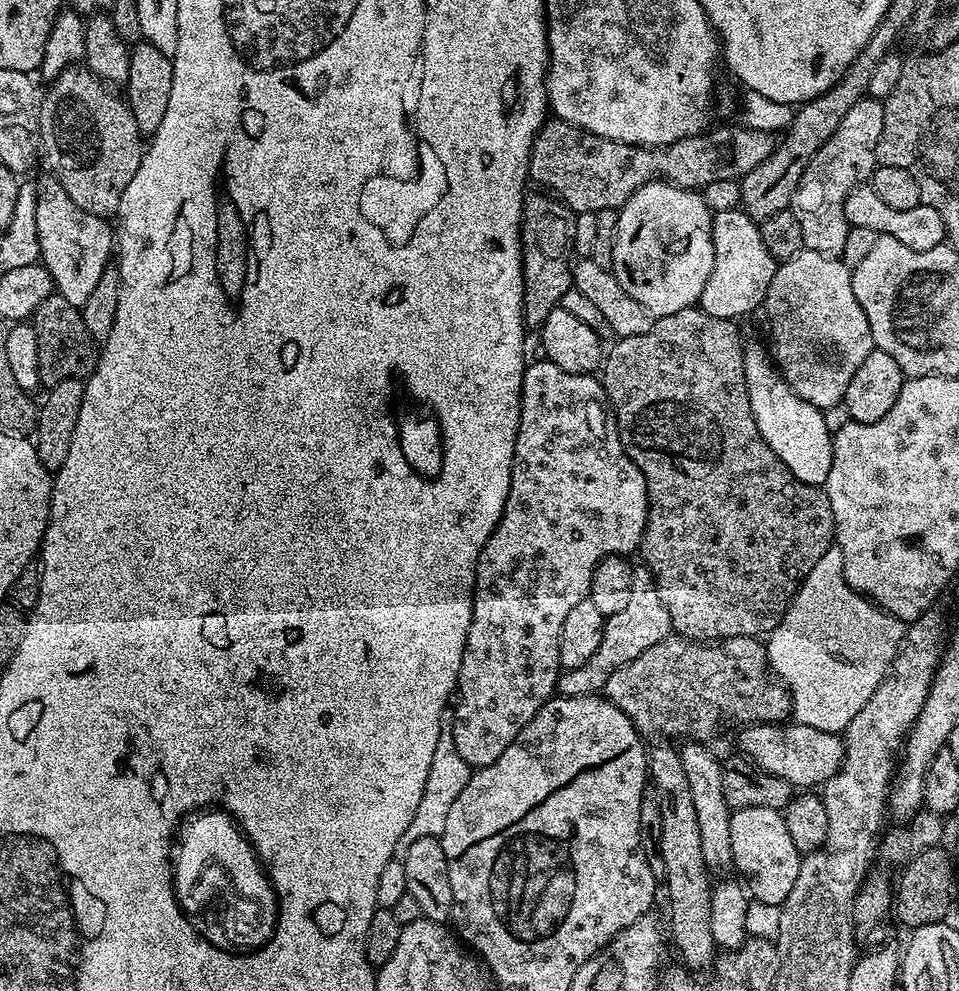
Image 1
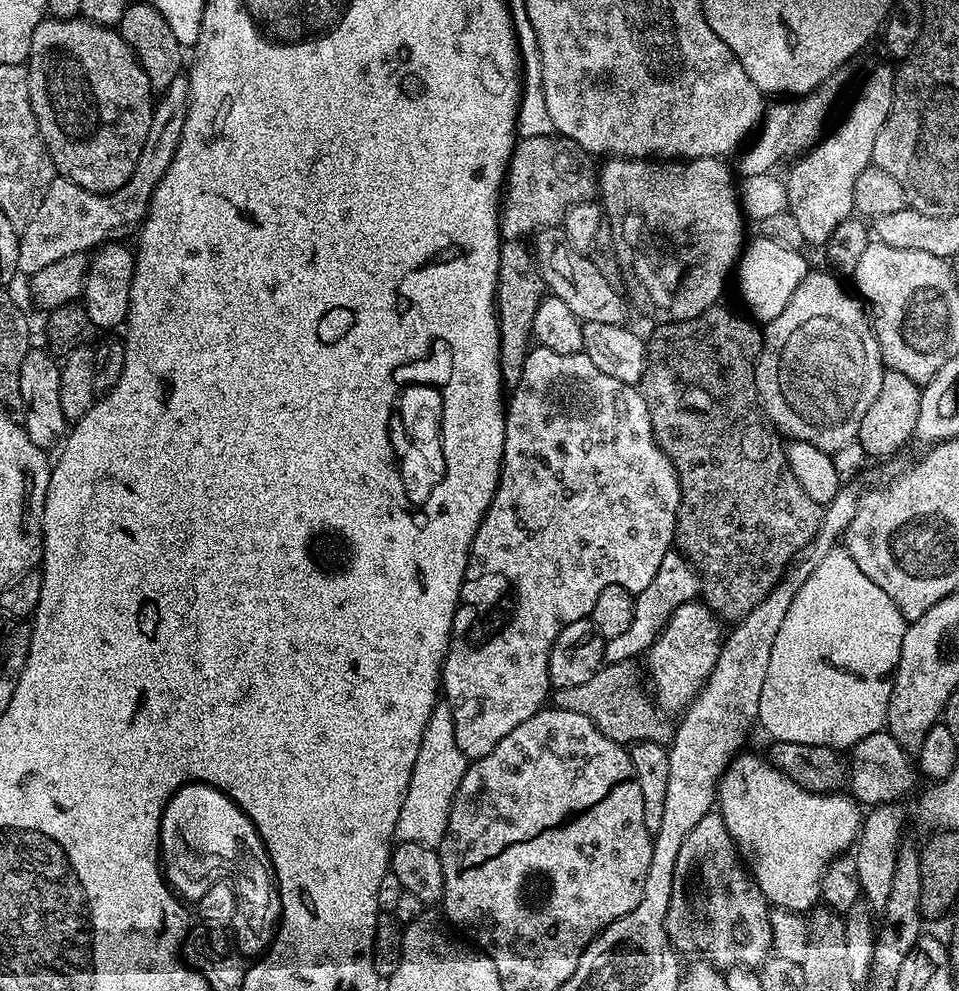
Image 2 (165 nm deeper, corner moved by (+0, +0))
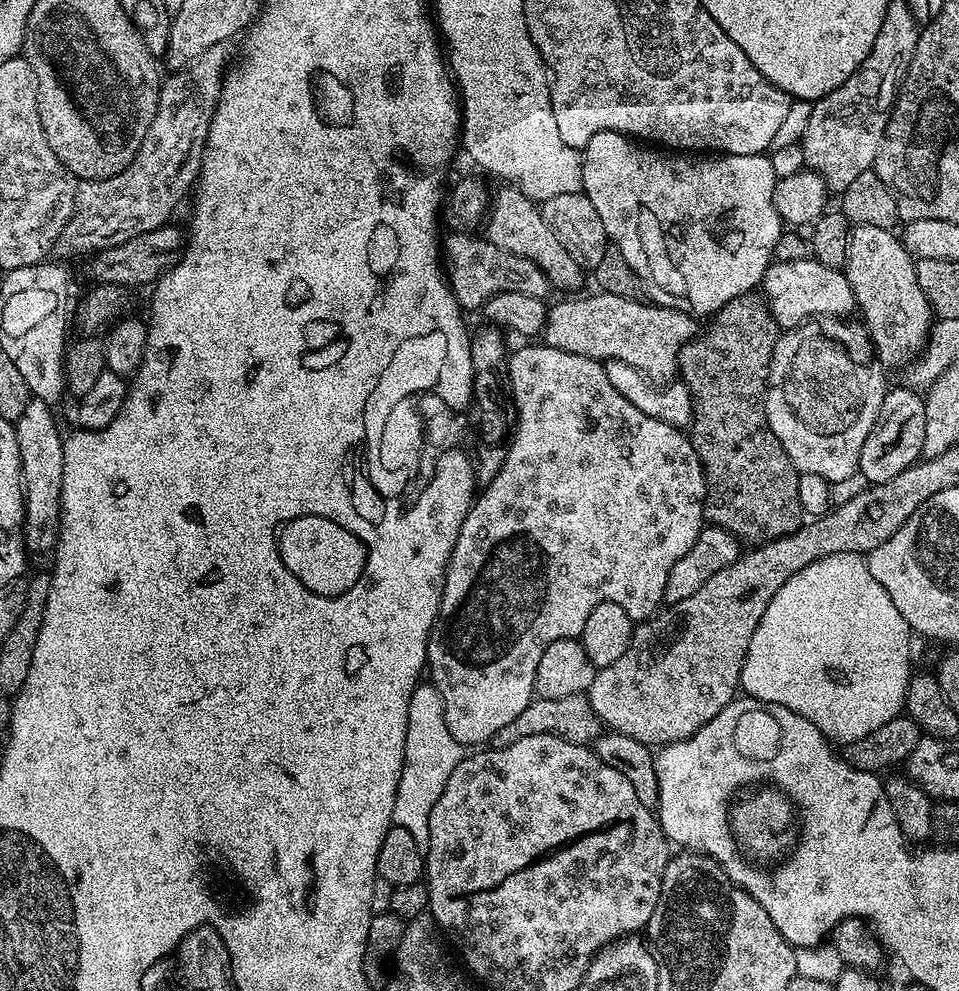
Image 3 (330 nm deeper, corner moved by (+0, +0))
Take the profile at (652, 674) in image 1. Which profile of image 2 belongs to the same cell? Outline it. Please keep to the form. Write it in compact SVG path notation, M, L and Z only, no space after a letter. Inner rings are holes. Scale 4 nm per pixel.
M633 661L605 664L590 678L590 682L582 682L582 686L570 686L553 691L551 703L558 708L574 710L574 714L586 714L606 738L614 742L631 746L638 740L649 740L655 744L667 745L672 739L674 724L665 713L640 689L640 676L636 673L637 665Z

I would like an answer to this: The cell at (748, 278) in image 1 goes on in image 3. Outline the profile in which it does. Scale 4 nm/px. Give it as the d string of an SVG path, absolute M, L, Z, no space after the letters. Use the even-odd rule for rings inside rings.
M815 258L798 261L776 260L769 266L768 273L763 278L762 296L777 329L780 330L796 328L809 318L822 316L840 318L848 314L844 312L856 308L856 299L843 271L822 266Z

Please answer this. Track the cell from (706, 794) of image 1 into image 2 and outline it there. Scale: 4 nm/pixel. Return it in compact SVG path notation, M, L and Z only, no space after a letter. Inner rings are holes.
M713 810L707 812L699 822L694 825L694 830L686 834L686 839L682 841L682 846L678 850L678 862L674 866L674 890L670 894L670 910L666 910L666 934L670 938L672 947L677 953L684 952L701 952L703 959L707 963L715 964L721 970L743 966L753 970L759 969L764 961L769 959L772 952L772 935L770 934L770 918L768 917L770 905L767 898L762 894L762 890L757 886L752 878L751 872L748 871L745 863L740 858L740 853L736 851L736 844L732 840L730 830L726 830L726 822L720 817L719 811Z

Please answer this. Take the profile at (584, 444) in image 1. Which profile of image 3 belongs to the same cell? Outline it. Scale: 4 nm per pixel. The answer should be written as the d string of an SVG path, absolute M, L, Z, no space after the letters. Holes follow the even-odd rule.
M543 342L525 344L528 344L525 348L517 352L515 349L508 357L508 377L516 403L516 430L508 445L506 462L502 462L502 470L498 470L496 477L483 485L481 492L484 493L481 496L479 493L473 499L472 508L462 522L462 530L458 530L458 542L448 563L448 573L444 575L444 593L436 624L428 634L426 668L431 683L436 685L438 694L442 694L442 706L450 734L454 734L458 743L465 746L484 746L495 741L502 726L510 726L510 722L514 722L514 718L526 710L534 698L538 662L542 662L546 646L550 646L550 642L580 637L586 626L586 618L590 618L590 610L594 610L594 606L601 602L618 602L618 606L630 614L633 622L643 622L655 616L664 604L666 578L670 578L674 562L678 562L678 558L682 558L682 554L694 546L701 528L706 524L704 467L700 464L691 439L681 429L658 418L650 418L642 414L638 406L626 402L626 398L622 398L622 394L610 386L610 378L606 378L601 361L591 360L582 354L570 354Z

